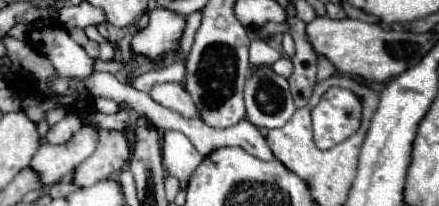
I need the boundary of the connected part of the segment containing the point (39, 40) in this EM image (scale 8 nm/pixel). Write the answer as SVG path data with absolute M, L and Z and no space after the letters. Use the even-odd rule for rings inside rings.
M43 27L33 29L29 39L41 53L45 53L51 65L61 73L61 77L89 77L93 71L93 59L77 45L67 29L63 27Z

